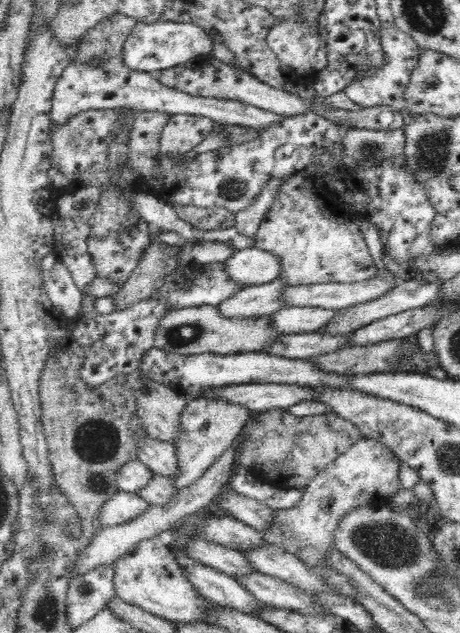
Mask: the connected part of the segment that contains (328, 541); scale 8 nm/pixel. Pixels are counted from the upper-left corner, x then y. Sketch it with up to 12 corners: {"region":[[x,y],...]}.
{"region":[[361,438],[319,471],[296,506],[276,509],[269,544],[345,597],[329,568],[339,523],[360,505],[390,506],[399,457]]}

